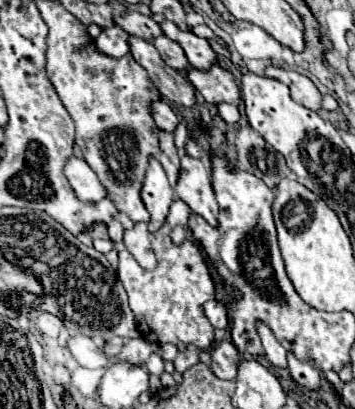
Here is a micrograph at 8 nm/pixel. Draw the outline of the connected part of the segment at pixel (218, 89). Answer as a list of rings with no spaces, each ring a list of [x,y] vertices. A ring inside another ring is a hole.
[[[219,64],[211,68],[211,72],[201,72],[201,70],[195,70],[191,68],[187,72],[187,78],[193,82],[195,90],[207,100],[207,102],[213,102],[213,104],[219,104],[219,102],[229,102],[229,104],[239,104],[241,100],[241,94],[239,94],[239,86],[235,82],[235,76],[221,68]]]

